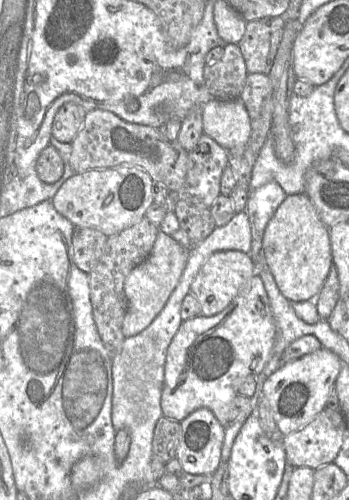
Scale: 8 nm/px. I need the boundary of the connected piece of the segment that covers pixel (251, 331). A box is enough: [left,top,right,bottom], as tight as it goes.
[161,273,276,428]

